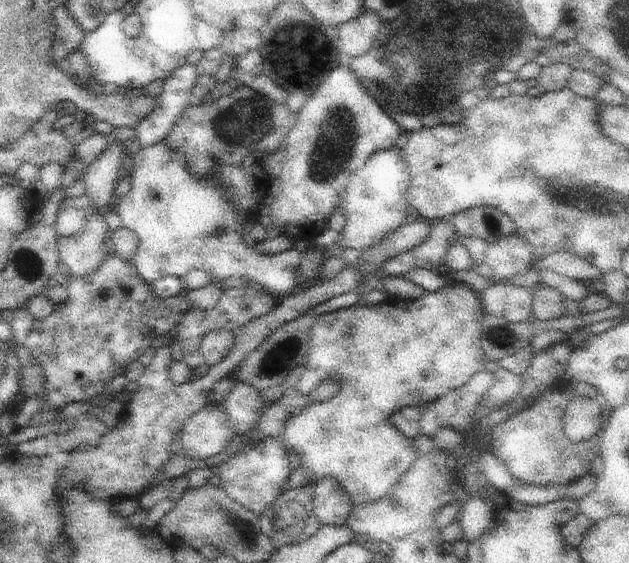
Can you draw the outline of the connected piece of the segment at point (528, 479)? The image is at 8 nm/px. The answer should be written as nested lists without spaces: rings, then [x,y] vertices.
[[[559,378],[553,382],[553,386],[547,386],[543,392],[539,392],[539,396],[535,396],[531,404],[523,406],[521,410],[507,416],[507,420],[497,422],[487,430],[487,442],[491,446],[491,454],[497,460],[501,460],[507,466],[509,474],[521,480],[523,484],[565,486],[579,480],[583,474],[589,472],[591,460],[595,460],[595,456],[601,454],[601,446],[599,446],[601,432],[593,434],[591,440],[573,444],[565,436],[563,418],[565,418],[565,406],[573,398],[585,398],[585,396],[593,398],[601,406],[601,414],[607,420],[611,412],[611,404],[607,404],[605,396],[601,396],[597,388],[583,382]]]

